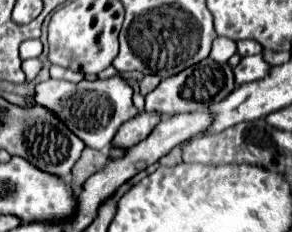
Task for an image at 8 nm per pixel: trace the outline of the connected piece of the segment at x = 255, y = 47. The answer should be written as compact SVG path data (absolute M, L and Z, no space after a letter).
M239 40L237 42L237 54L239 56L249 56L249 54L261 54L261 44L253 40Z

